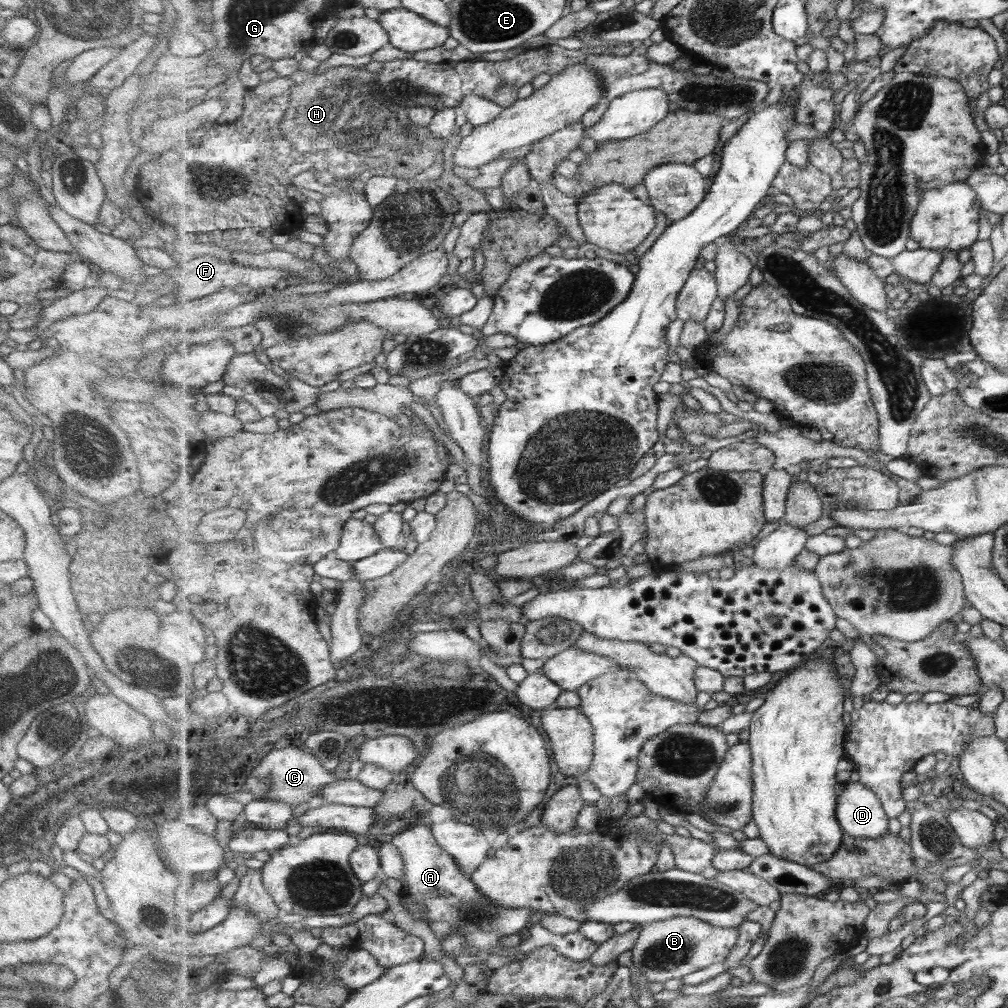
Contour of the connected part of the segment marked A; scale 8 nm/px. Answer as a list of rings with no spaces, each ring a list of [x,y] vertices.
[[[428,821],[395,835],[391,842],[401,851],[406,862],[403,890],[414,901],[426,906],[428,914],[424,916],[425,922],[441,940],[455,931],[468,940],[468,950],[462,954],[460,961],[471,960],[470,949],[477,948],[480,954],[488,955],[487,950],[500,946],[499,940],[503,936],[522,936],[528,931],[527,923],[534,910],[505,908],[484,896],[472,879],[464,875],[461,865],[437,842]]]

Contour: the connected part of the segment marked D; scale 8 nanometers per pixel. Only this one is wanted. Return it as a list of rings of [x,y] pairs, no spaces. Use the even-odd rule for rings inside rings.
[[[860,780],[847,782],[839,791],[836,815],[846,833],[877,838],[889,832],[889,815],[880,797]]]

